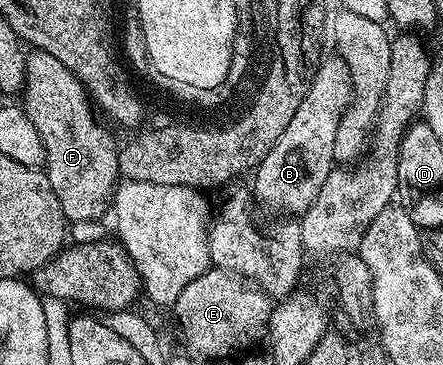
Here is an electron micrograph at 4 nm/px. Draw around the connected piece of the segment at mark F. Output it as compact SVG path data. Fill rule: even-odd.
M34 49L26 59L26 84L20 94L20 104L36 131L40 131L46 151L44 172L52 191L56 191L56 199L60 199L67 222L94 221L105 213L107 216L120 181L120 149L114 146L113 135L98 122L99 114L86 86L56 55Z

